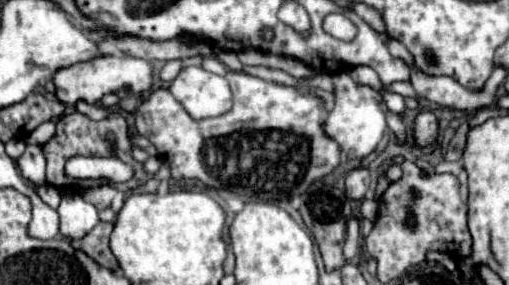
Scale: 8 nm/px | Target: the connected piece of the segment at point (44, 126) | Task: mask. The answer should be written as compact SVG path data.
M47 121L47 123L41 123L29 137L27 137L27 143L35 143L35 145L43 145L47 143L51 137L53 137L53 131L55 131L55 123L53 121Z

